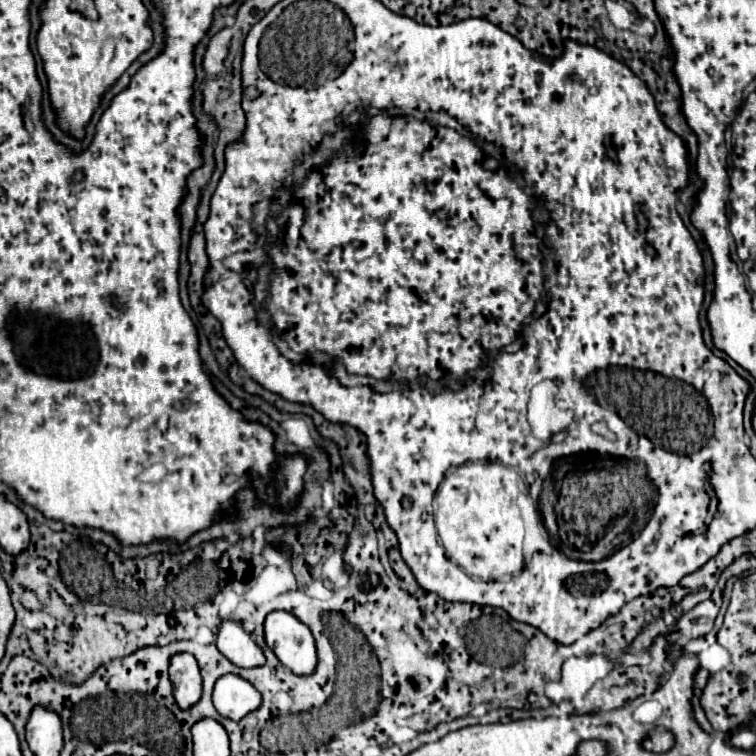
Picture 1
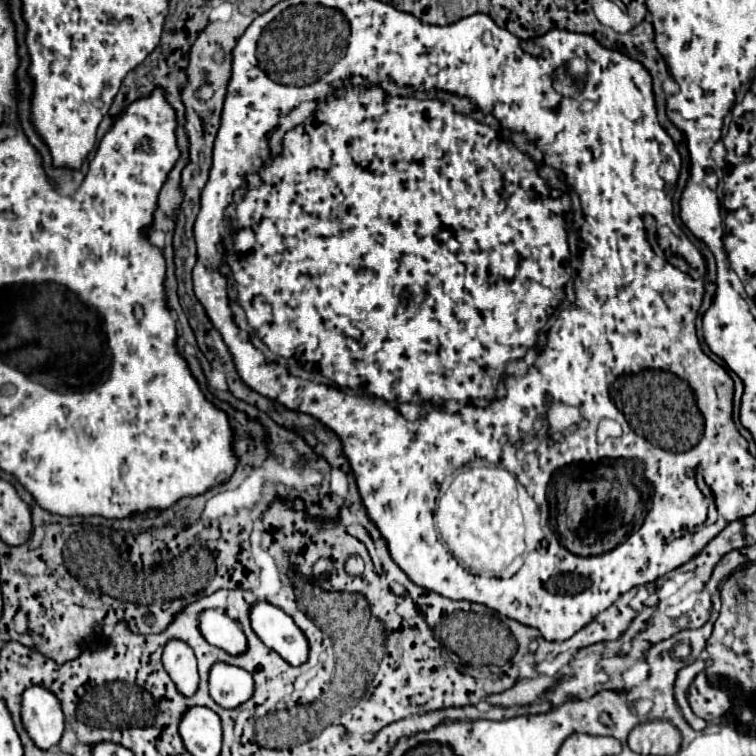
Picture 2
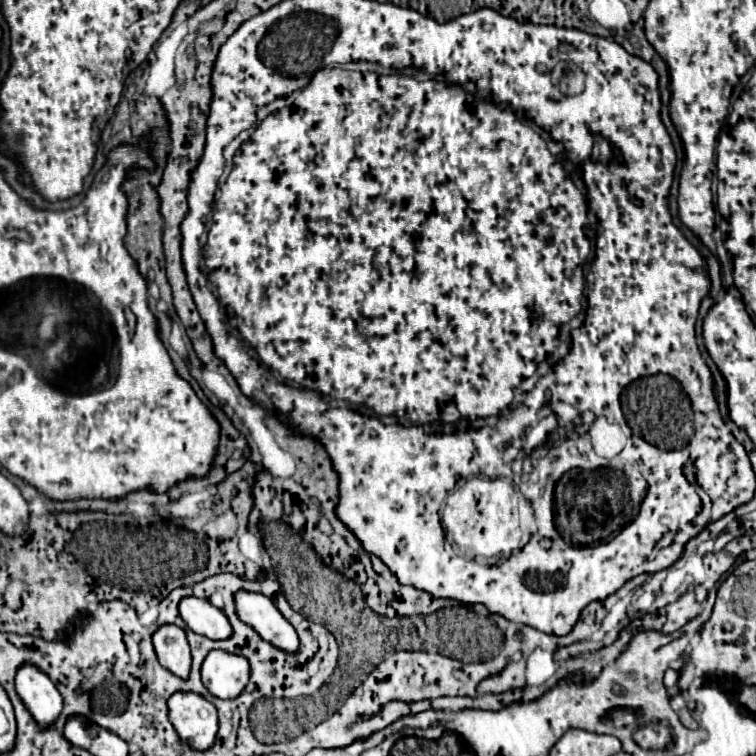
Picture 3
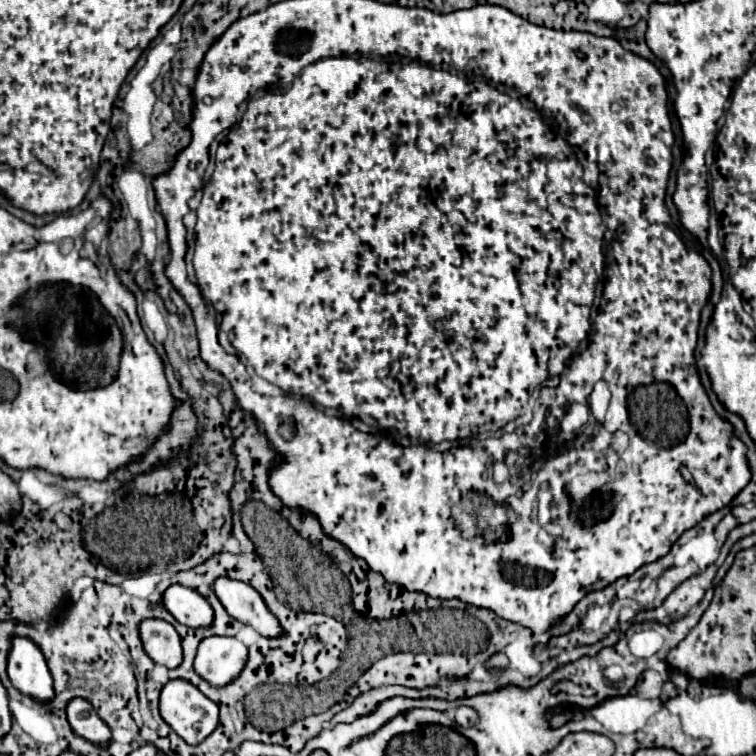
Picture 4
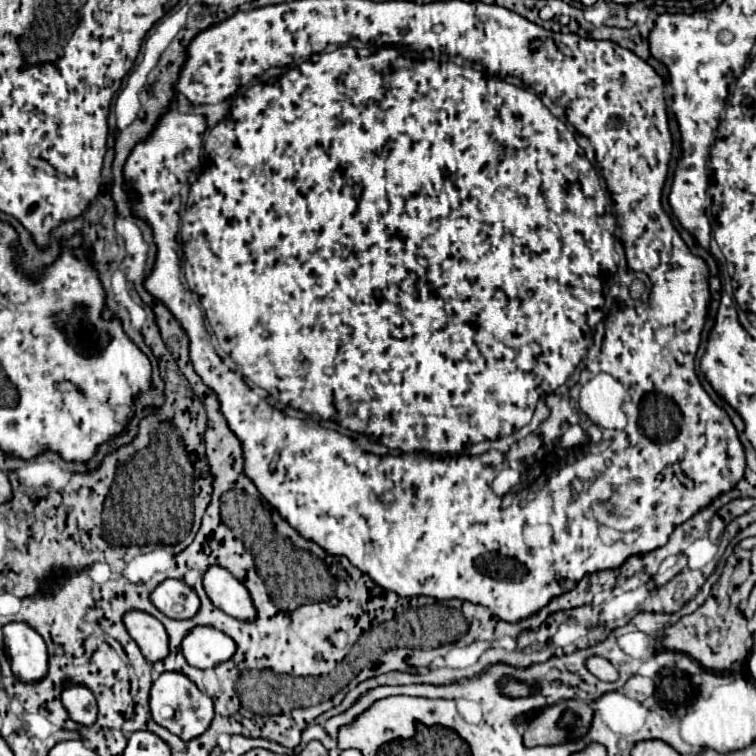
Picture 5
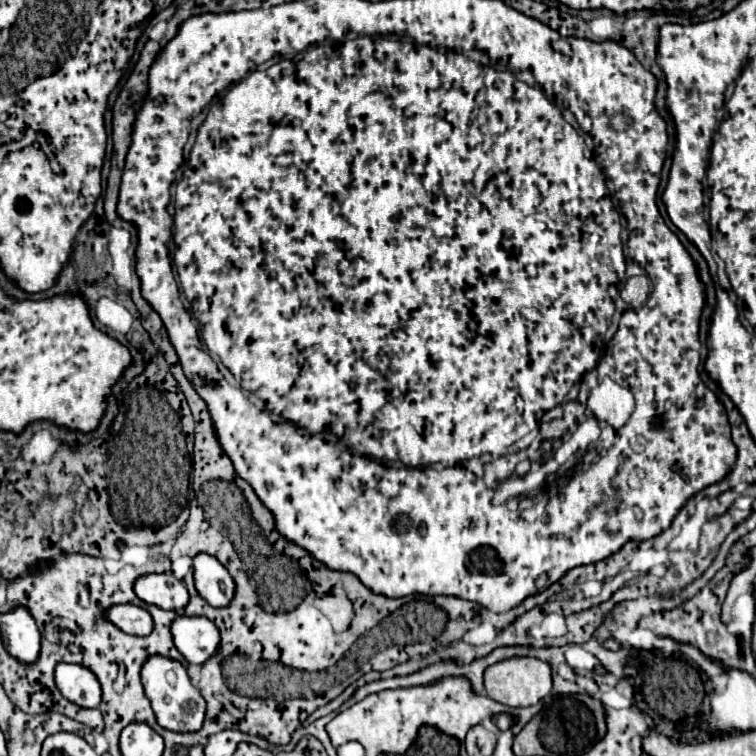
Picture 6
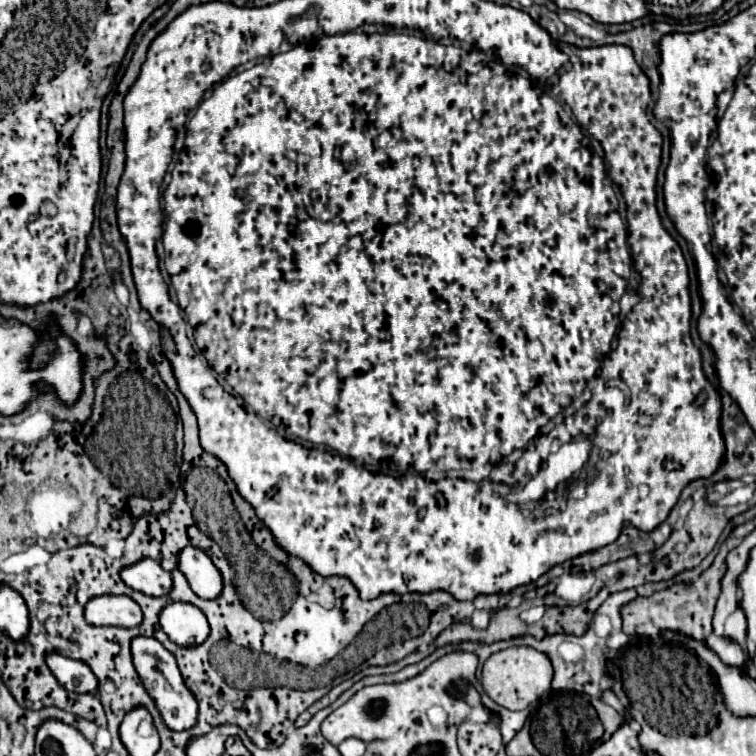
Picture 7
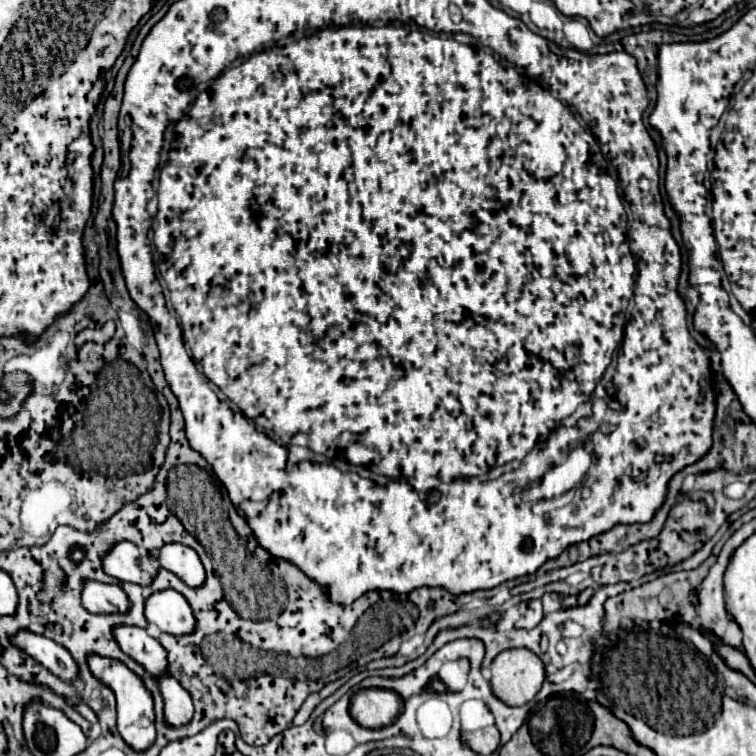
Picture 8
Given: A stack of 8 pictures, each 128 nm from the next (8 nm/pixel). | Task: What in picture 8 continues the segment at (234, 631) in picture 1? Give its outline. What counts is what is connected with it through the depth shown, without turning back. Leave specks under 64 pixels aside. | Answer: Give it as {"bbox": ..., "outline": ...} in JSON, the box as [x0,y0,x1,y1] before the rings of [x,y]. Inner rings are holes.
{"bbox":[102,542,156,586],"outline":[[[120,542],[112,548],[112,552],[102,560],[102,568],[106,574],[124,580],[134,582],[140,586],[152,584],[152,578],[156,578],[156,562],[152,556],[142,554],[132,542]]]}

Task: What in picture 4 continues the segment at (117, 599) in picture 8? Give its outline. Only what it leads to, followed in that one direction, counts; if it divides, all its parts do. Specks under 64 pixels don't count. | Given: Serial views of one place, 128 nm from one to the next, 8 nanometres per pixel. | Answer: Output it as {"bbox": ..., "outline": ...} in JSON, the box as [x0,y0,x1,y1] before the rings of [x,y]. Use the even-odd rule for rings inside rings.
{"bbox":[140,620,182,668],"outline":[[[144,620],[140,624],[140,638],[146,654],[166,668],[176,668],[182,662],[182,640],[176,628],[164,620]]]}

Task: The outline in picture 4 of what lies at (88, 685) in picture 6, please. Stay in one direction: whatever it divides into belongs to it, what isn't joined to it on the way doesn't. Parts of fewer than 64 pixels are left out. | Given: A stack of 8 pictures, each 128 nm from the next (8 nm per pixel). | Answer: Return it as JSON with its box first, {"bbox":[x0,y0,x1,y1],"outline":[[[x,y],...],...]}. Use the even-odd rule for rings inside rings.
{"bbox":[68,698,112,748],"outline":[[[74,698],[68,704],[68,724],[74,730],[76,736],[86,738],[88,742],[106,748],[112,740],[112,730],[106,726],[104,720],[98,718],[96,710],[90,706],[90,702],[82,698]]]}

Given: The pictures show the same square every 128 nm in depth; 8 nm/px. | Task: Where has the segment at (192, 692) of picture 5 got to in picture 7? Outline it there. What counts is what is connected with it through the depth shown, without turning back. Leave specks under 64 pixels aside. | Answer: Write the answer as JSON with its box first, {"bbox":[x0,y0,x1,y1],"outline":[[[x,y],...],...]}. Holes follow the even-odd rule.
{"bbox":[132,636,198,730],"outline":[[[138,636],[132,640],[132,656],[134,656],[136,672],[138,672],[140,680],[144,682],[146,692],[152,696],[164,724],[170,730],[192,728],[198,718],[198,702],[196,702],[194,694],[188,690],[188,686],[184,684],[184,678],[178,670],[176,658],[168,650],[164,650],[164,646],[158,640],[146,638],[146,636]]]}

